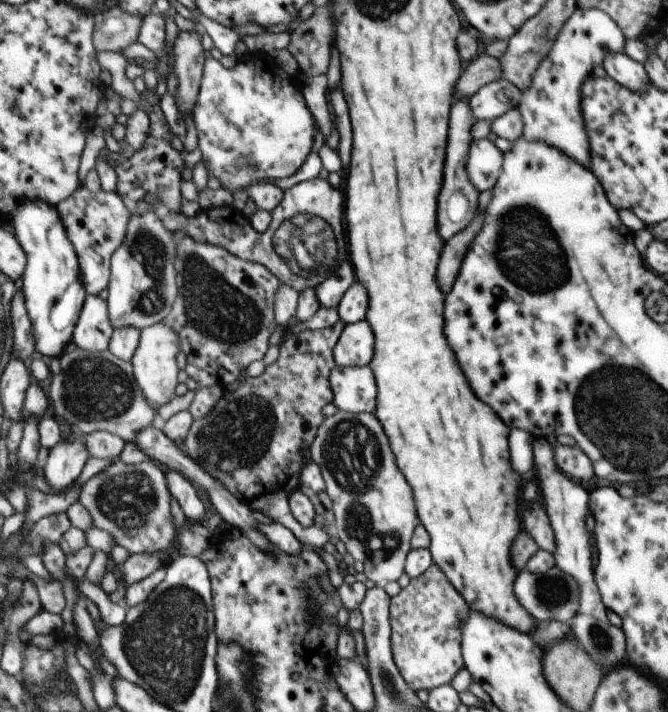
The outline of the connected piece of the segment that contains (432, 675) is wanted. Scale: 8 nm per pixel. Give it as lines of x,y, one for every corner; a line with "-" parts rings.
434,562
426,572
410,579
408,586
402,588
397,596
391,597
392,652
403,679
411,685
412,690
432,691
440,685
450,685
454,676
465,668
462,628
470,618
470,609
463,595

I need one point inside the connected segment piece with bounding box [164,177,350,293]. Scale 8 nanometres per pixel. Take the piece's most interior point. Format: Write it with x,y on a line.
298,248

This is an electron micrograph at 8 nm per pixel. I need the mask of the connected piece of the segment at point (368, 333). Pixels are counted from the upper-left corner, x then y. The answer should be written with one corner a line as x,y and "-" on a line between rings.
368,320
346,324
332,354
340,368
366,366
374,358
374,330

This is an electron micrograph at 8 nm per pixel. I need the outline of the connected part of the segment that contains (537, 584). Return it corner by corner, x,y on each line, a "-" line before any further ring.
552,567
546,573
532,573
522,570
515,582
515,594
520,604
524,606
538,621
554,620
570,626
570,620
576,616
580,608
580,586
564,570

